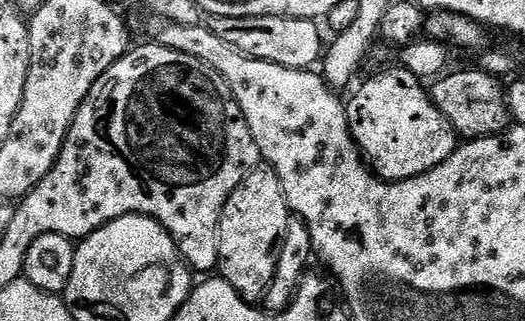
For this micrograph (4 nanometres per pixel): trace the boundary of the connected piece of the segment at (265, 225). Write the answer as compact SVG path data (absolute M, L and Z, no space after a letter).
M256 168L237 184L233 196L225 204L225 208L219 217L219 264L218 277L221 277L235 289L244 300L252 304L259 304L267 293L269 284L273 280L273 272L277 272L277 260L279 249L285 240L285 228L293 217L291 209L287 207L285 192L281 188L281 182L270 168Z

